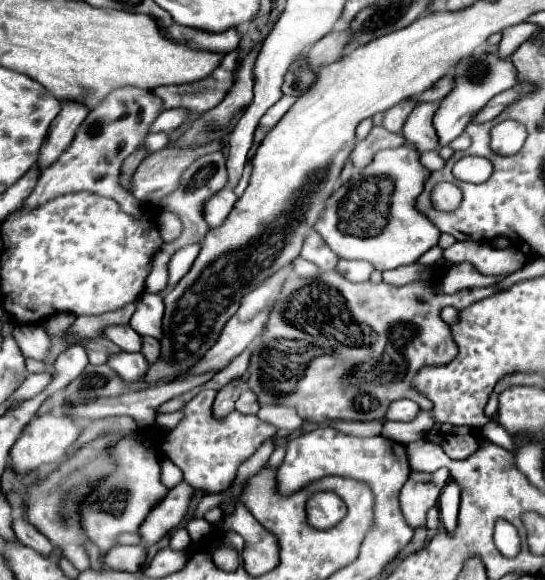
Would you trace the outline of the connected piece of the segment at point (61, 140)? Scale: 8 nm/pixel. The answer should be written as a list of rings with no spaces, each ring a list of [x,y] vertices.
[[[61,100],[61,114],[53,120],[49,136],[43,142],[41,152],[39,152],[39,160],[37,160],[39,168],[53,164],[61,156],[61,152],[73,140],[81,122],[87,118],[87,114],[89,114],[89,108],[83,102]]]

